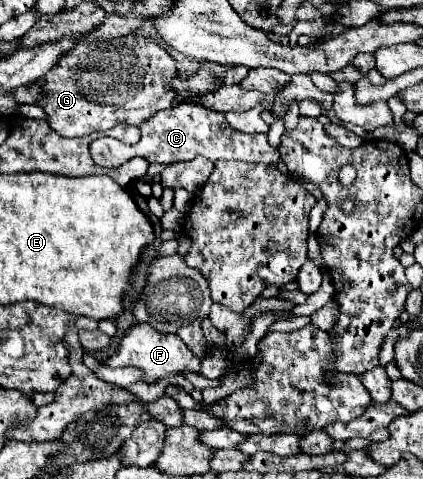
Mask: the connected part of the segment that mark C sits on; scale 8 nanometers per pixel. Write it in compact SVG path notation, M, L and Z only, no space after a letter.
M178 104L168 110L160 110L160 114L154 114L148 122L140 126L142 138L134 145L124 145L122 142L111 138L98 138L90 146L90 154L96 160L96 164L106 168L116 168L134 156L146 158L150 164L176 164L176 162L188 162L196 156L204 156L212 162L216 160L242 160L242 162L262 162L268 166L274 166L280 156L278 150L274 150L266 134L244 134L226 122L224 114L206 110L200 104Z

